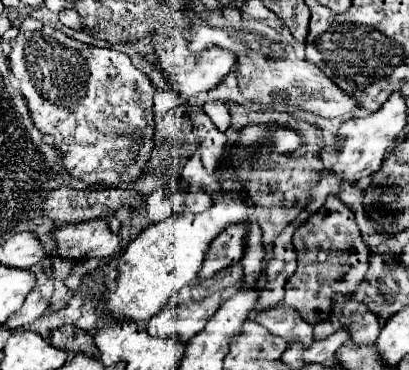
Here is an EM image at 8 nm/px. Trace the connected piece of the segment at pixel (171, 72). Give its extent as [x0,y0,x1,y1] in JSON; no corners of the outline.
[152,33,236,99]

